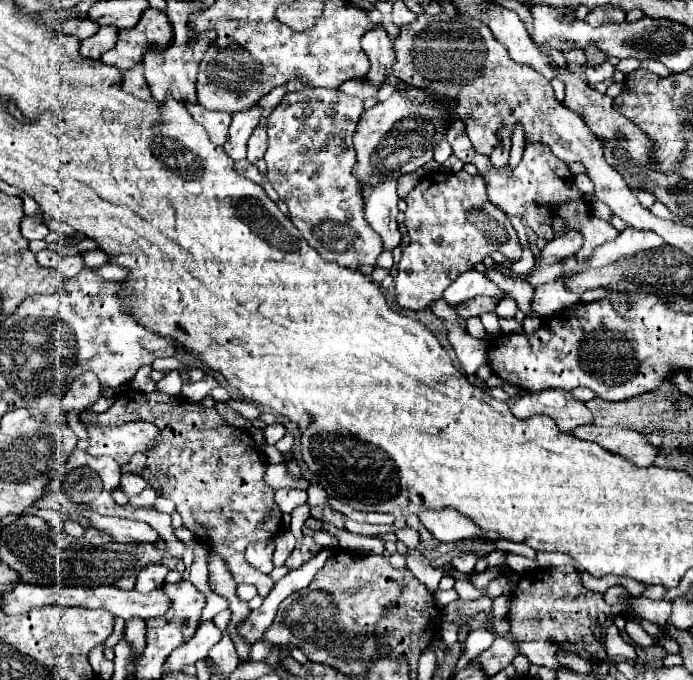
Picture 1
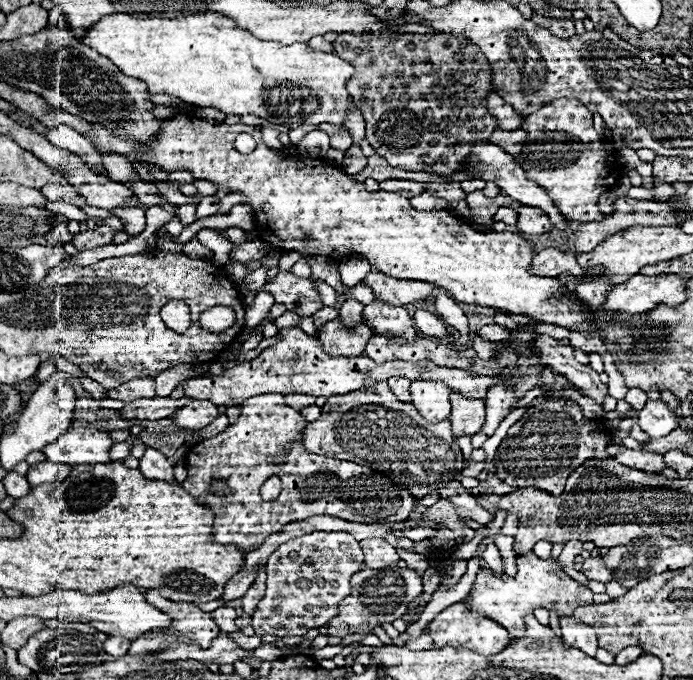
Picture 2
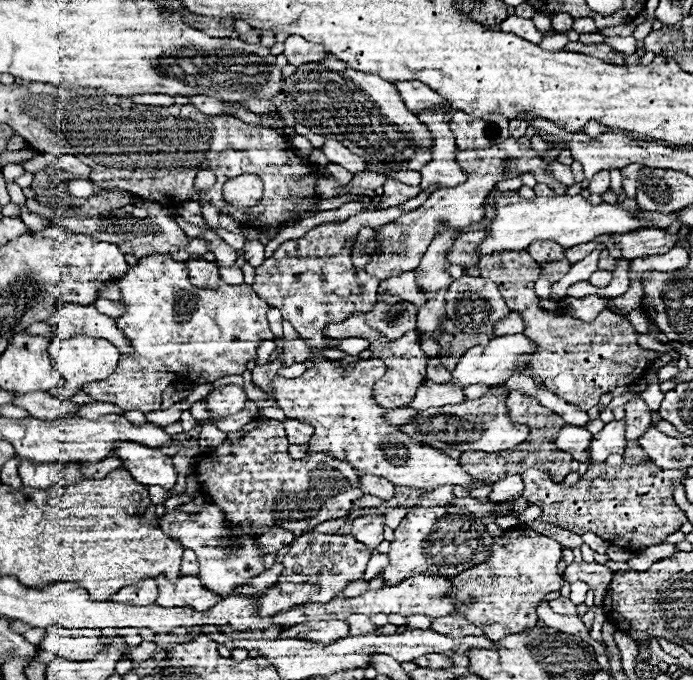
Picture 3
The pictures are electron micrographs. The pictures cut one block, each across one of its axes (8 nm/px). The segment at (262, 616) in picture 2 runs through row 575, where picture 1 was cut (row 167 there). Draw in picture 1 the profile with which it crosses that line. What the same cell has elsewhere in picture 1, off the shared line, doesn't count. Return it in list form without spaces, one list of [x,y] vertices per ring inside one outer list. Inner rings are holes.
[[[338,88],[288,92],[268,116],[266,178],[288,206],[288,216],[318,254],[344,268],[378,266],[382,238],[364,218],[364,198],[352,174],[356,150],[352,138],[364,114],[364,102]]]

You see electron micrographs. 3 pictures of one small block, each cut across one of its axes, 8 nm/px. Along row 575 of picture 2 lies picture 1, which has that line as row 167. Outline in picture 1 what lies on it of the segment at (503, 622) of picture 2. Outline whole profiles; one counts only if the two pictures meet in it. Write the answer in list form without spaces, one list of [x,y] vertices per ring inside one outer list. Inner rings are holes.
[[[458,118],[452,120],[452,126],[448,128],[446,136],[450,140],[452,152],[462,162],[472,162],[482,176],[488,174],[488,198],[490,198],[490,202],[496,204],[498,208],[502,208],[506,214],[524,216],[526,222],[530,224],[530,228],[540,238],[550,242],[572,228],[580,230],[584,243],[576,254],[578,261],[586,260],[598,246],[614,240],[620,234],[612,224],[608,224],[606,220],[598,220],[590,212],[590,208],[584,204],[582,192],[574,184],[574,176],[570,174],[568,166],[560,158],[552,156],[552,150],[546,144],[528,144],[520,164],[514,170],[508,170],[508,168],[494,168],[490,164],[488,156],[478,154],[472,148],[472,144],[464,132],[464,124]]]

